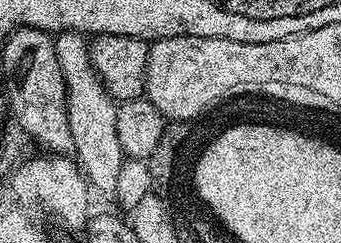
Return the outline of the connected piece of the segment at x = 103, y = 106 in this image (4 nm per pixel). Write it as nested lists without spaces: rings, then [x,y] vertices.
[[[60,33],[53,38],[56,47],[56,59],[60,59],[60,71],[64,75],[66,84],[66,110],[68,111],[68,127],[72,127],[72,153],[76,158],[87,182],[94,185],[100,192],[112,195],[116,191],[116,182],[120,176],[120,167],[124,160],[124,154],[120,147],[120,139],[116,136],[116,115],[118,105],[110,92],[102,85],[102,80],[96,75],[96,71],[90,62],[90,47],[87,38],[80,33]]]

